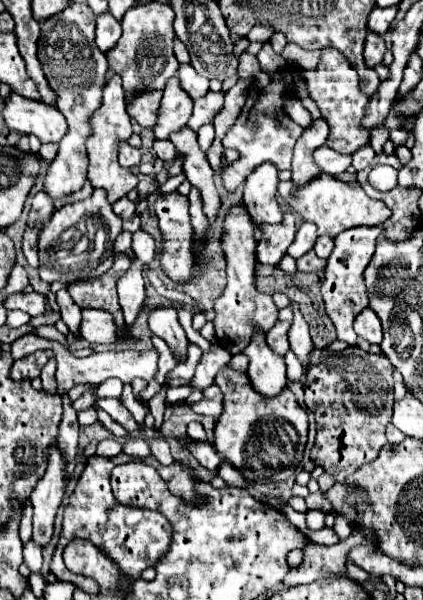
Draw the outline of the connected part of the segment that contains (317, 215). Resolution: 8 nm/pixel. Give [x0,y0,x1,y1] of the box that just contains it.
[279,173,389,235]

